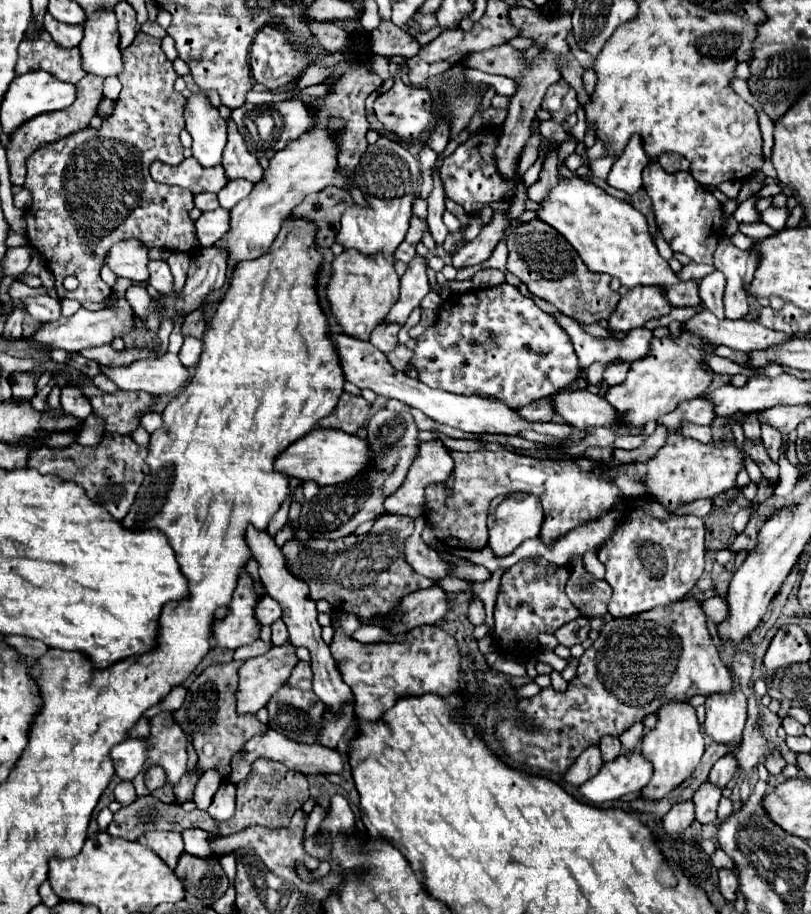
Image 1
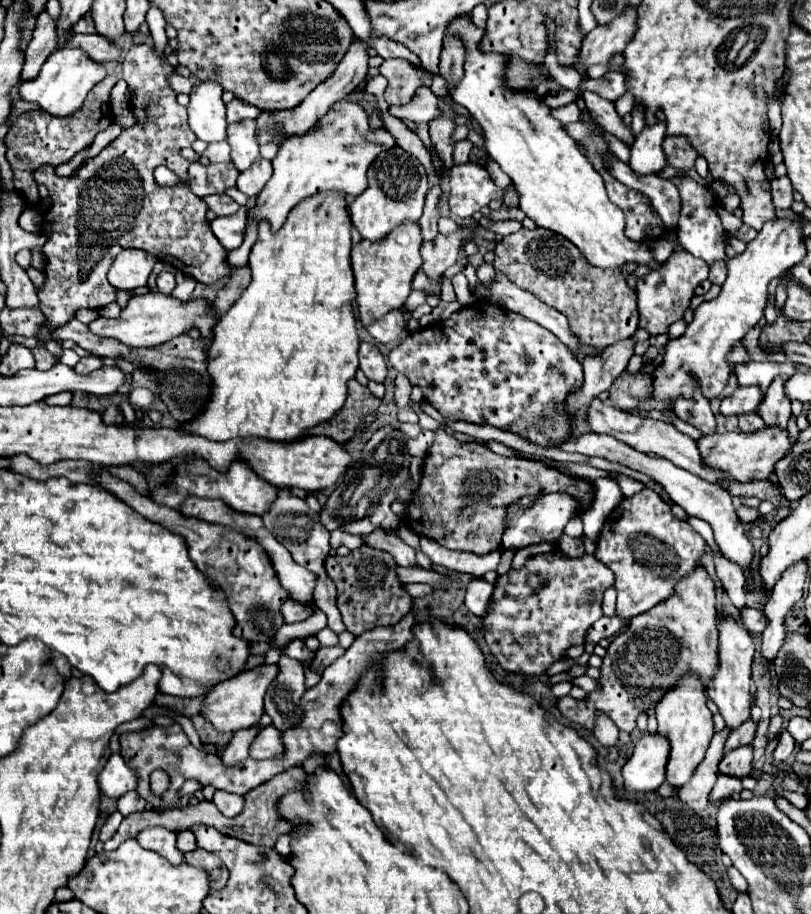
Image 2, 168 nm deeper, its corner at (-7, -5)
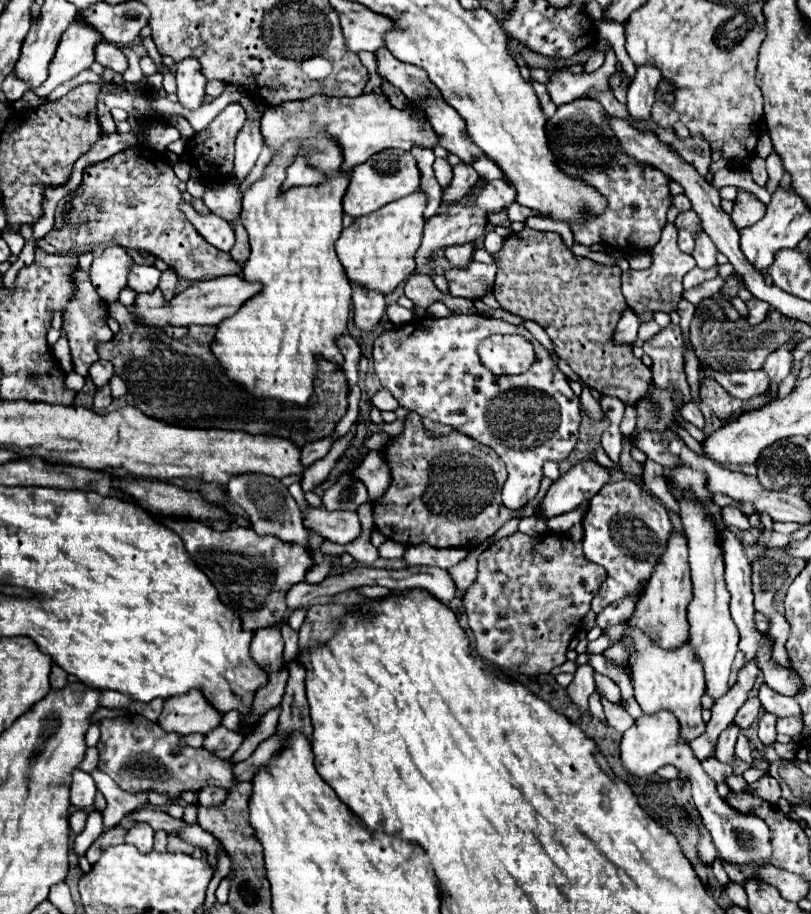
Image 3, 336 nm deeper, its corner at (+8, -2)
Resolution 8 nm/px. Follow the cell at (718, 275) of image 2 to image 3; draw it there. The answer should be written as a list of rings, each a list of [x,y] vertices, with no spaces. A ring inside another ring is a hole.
[[[704,233],[700,235],[700,239],[696,239],[696,249],[692,253],[692,257],[696,259],[696,265],[700,269],[714,269],[718,263],[716,263],[716,253],[718,249],[714,247],[712,239]]]

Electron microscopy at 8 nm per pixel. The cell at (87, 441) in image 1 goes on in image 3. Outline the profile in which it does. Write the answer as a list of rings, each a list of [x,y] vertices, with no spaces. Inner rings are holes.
[[[110,387],[98,389],[94,395],[94,409],[106,409],[112,403],[112,395],[110,395]]]

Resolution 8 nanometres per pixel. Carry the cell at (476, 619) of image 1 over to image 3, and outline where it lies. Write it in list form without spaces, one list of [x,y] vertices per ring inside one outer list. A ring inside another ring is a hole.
[[[489,540],[482,543],[482,545],[478,545],[478,547],[474,547],[464,563],[458,563],[456,567],[450,567],[450,569],[448,569],[450,577],[452,577],[454,583],[456,583],[456,589],[458,589],[460,593],[468,591],[468,587],[476,581],[476,575],[478,575],[478,571],[476,571],[478,557],[492,544],[493,542]]]

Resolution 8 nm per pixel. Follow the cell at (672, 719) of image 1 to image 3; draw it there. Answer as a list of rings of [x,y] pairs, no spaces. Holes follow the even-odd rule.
[[[630,627],[624,629],[622,639],[632,647],[632,683],[634,683],[634,697],[638,705],[642,707],[642,713],[654,715],[658,711],[670,711],[676,715],[680,723],[680,737],[688,743],[704,733],[704,721],[702,721],[702,707],[700,697],[704,695],[704,673],[700,663],[694,657],[692,647],[686,643],[674,651],[666,651],[658,645],[654,645],[648,635],[642,631],[632,631]]]

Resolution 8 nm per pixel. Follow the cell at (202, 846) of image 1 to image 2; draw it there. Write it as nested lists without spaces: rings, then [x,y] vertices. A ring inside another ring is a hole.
[[[183,830],[177,834],[177,850],[181,850],[183,854],[195,850],[195,836],[189,830]]]

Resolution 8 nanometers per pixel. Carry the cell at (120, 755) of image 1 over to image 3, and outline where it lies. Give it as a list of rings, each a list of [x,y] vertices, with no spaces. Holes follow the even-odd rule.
[[[80,769],[74,771],[70,783],[70,803],[76,809],[92,809],[96,797],[96,783],[90,773],[82,773]]]

